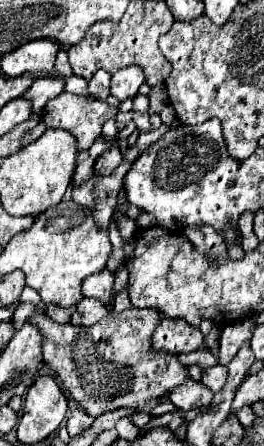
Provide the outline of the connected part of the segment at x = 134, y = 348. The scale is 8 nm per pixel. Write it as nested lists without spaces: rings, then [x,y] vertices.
[[[40,309],[34,311],[32,321],[38,323],[44,335],[44,361],[58,373],[62,385],[70,391],[74,401],[92,417],[102,413],[128,409],[148,415],[156,405],[166,403],[172,387],[190,379],[188,365],[178,361],[178,355],[168,351],[152,351],[148,345],[156,321],[164,317],[156,309],[126,309],[112,313],[92,327],[76,327],[72,323],[52,323]]]

